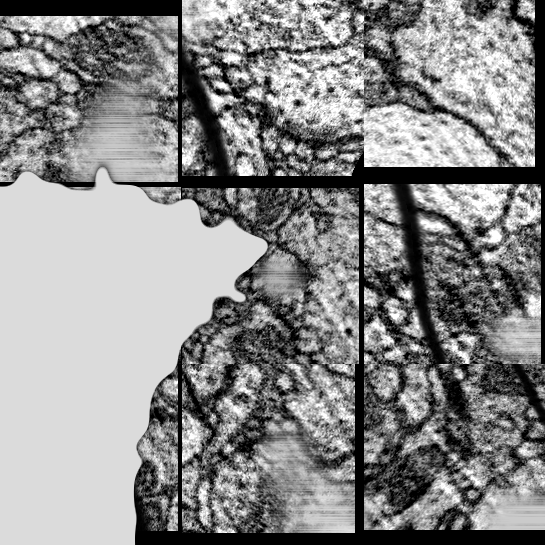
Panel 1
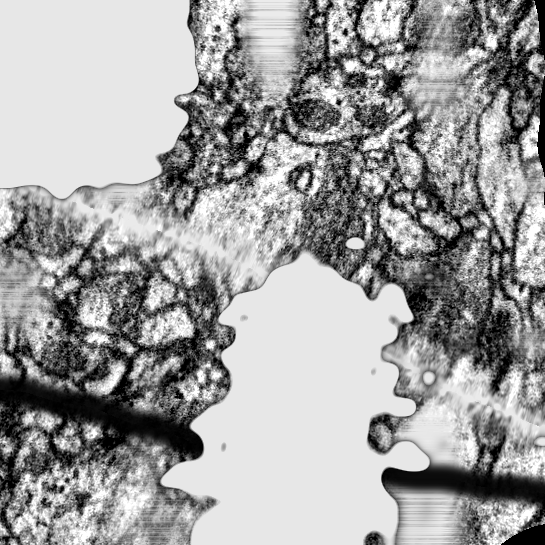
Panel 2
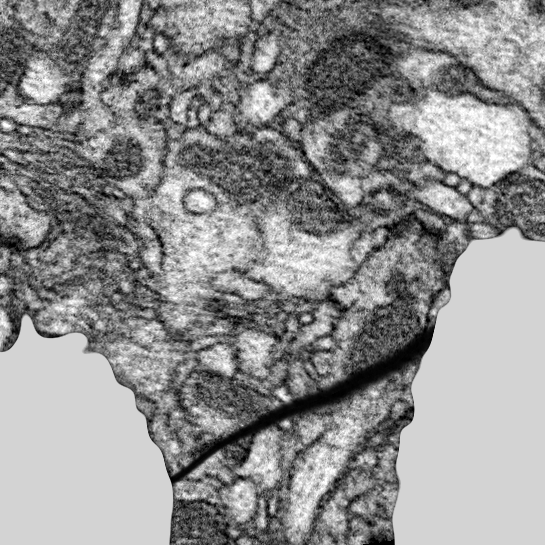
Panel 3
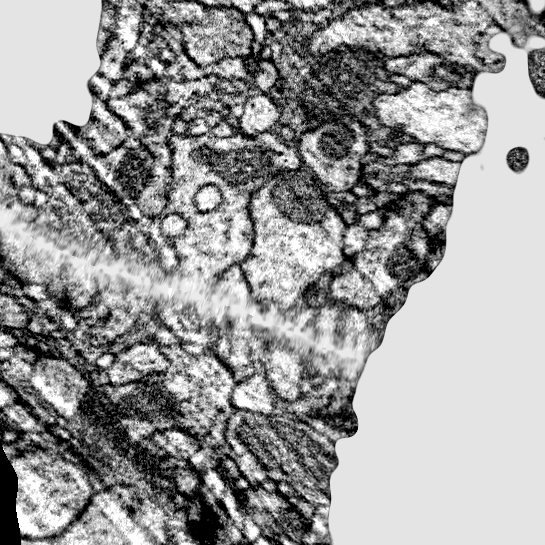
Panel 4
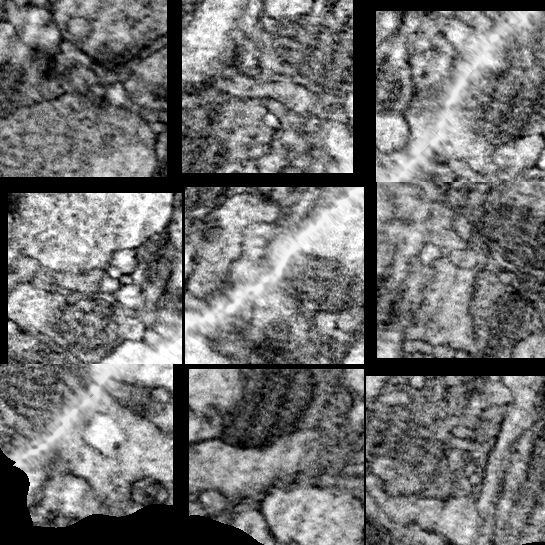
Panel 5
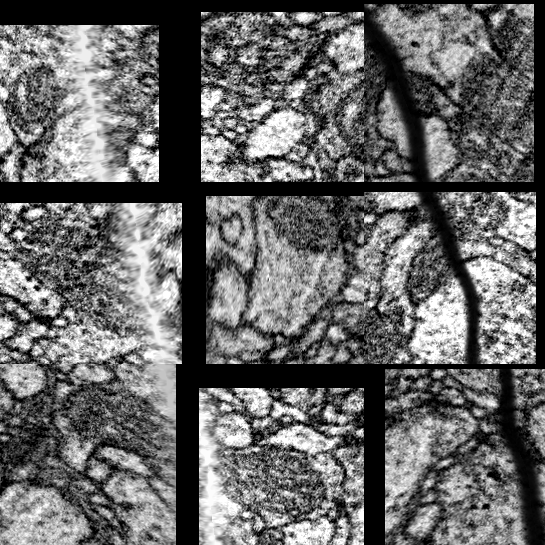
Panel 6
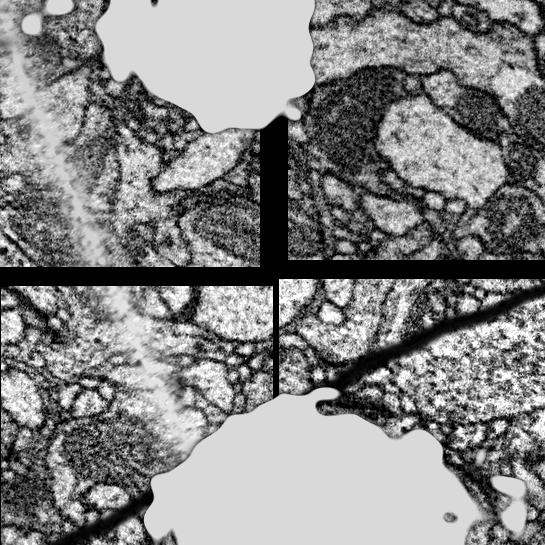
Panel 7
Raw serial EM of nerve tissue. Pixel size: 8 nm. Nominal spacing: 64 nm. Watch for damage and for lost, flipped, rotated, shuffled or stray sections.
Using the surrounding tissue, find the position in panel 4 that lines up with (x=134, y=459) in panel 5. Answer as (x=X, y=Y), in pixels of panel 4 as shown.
(x=463, y=21)

